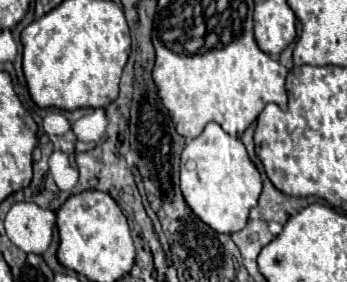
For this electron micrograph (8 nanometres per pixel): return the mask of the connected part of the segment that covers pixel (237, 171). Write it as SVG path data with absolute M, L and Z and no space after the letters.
M210 122L204 132L190 140L182 152L180 190L190 210L218 234L232 234L246 226L248 212L256 206L262 192L262 178L240 138L226 134L216 122Z

